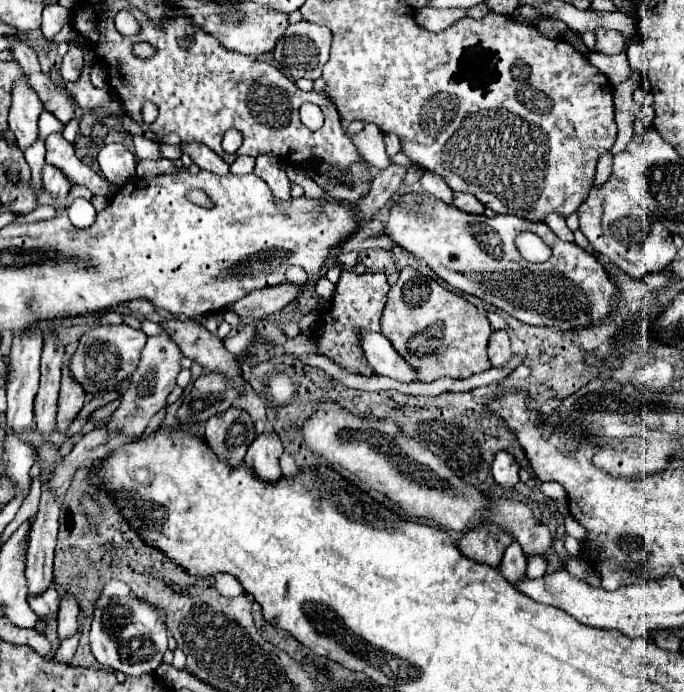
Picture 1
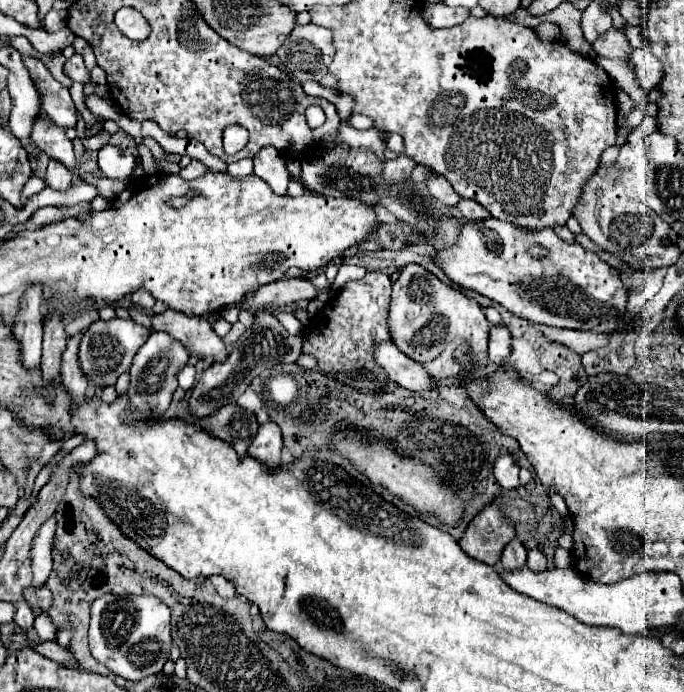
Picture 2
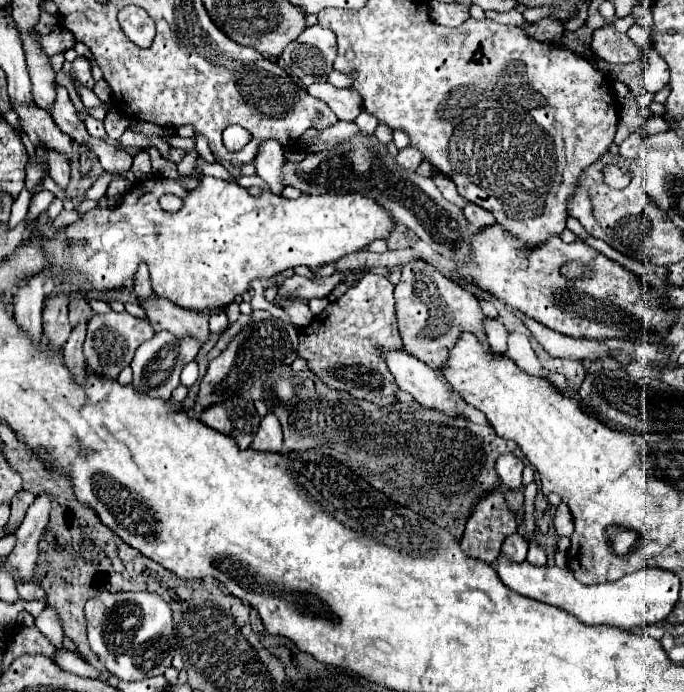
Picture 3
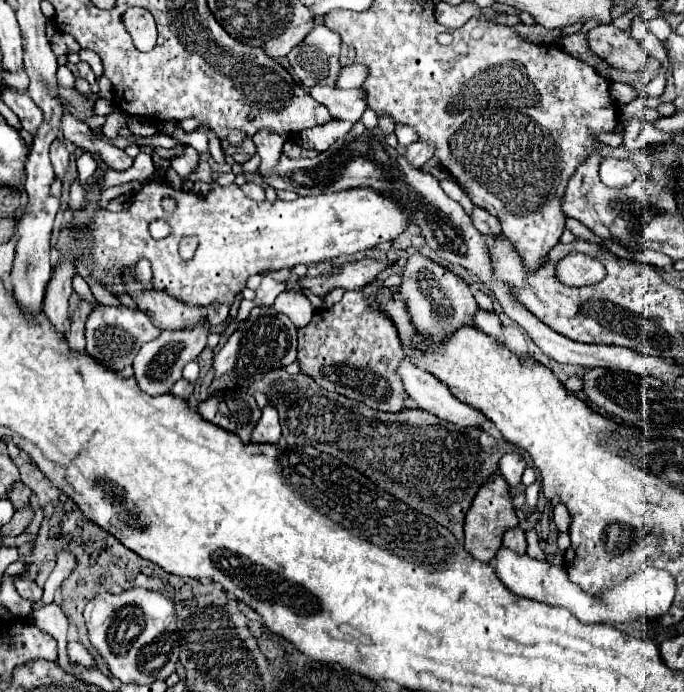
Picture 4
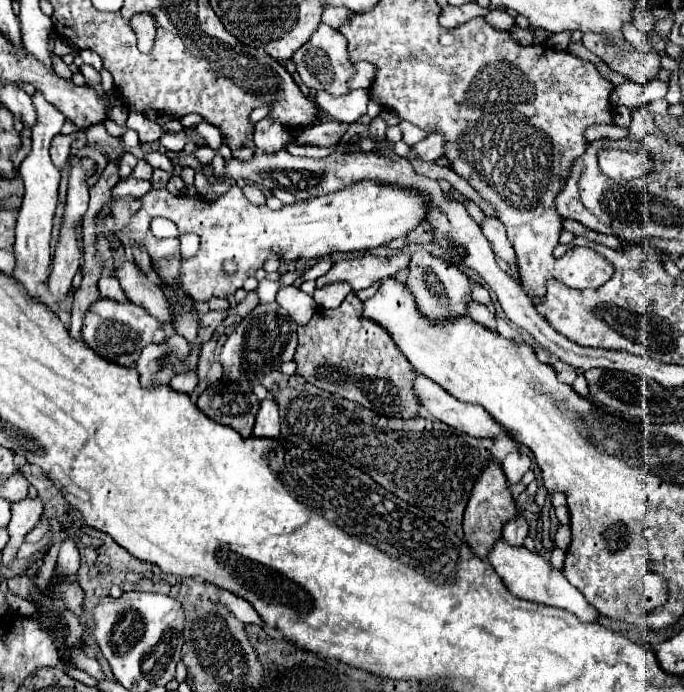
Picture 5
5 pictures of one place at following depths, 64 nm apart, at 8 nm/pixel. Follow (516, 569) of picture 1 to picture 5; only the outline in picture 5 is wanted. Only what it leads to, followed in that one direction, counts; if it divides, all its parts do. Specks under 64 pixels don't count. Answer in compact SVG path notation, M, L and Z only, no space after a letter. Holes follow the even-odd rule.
M516 514L512 520L508 520L504 524L504 530L502 530L502 538L514 546L522 546L526 534L528 534L528 522L522 514Z

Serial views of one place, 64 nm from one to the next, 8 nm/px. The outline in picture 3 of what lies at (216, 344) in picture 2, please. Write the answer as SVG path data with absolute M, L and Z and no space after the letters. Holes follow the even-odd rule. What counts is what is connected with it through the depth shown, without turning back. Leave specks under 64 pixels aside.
M152 296L138 304L146 312L146 316L148 316L150 324L156 328L156 332L168 330L174 336L192 334L192 336L198 336L198 340L202 340L202 344L208 340L208 334L210 334L208 316L204 312L180 308L178 304L174 304L166 298L158 298L158 296Z

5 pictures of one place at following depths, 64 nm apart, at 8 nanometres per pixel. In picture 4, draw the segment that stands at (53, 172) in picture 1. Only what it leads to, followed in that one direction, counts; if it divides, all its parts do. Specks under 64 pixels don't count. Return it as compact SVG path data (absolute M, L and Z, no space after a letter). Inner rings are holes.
M56 138L52 144L50 144L50 160L52 160L52 166L54 166L54 172L56 172L56 178L62 178L66 168L68 168L68 148L66 148L66 140L64 138Z

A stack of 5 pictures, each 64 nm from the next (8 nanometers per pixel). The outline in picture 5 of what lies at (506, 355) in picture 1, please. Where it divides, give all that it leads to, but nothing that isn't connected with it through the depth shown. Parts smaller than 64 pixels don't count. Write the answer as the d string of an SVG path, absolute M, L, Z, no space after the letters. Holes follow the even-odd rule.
M470 302L470 306L468 306L468 316L472 318L472 320L476 320L476 322L480 322L480 324L484 324L486 328L490 328L490 330L494 330L496 328L496 322L494 322L494 316L488 312L488 308L484 306L484 304L478 304L478 302Z

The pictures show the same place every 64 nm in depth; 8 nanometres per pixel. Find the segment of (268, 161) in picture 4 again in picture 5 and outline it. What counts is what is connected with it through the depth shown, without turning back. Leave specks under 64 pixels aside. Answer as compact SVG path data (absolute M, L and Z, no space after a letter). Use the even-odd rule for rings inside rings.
M264 118L254 124L254 142L266 152L276 152L278 148L284 148L290 138L290 132L278 120Z

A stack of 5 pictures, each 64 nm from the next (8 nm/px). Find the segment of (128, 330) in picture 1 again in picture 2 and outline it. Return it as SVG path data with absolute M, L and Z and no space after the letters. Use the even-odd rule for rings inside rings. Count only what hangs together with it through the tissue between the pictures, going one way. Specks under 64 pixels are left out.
M112 318L112 320L96 320L90 324L84 332L82 344L80 344L80 364L90 382L96 386L112 386L116 384L116 378L124 372L130 370L132 358L136 350L148 340L152 334L150 328L136 324L134 320L124 320L124 318Z

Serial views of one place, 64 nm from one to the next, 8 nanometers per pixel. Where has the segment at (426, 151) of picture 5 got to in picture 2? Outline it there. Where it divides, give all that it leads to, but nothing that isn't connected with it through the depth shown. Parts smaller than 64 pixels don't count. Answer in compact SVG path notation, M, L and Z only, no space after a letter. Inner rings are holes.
M400 154L396 160L386 162L384 180L392 182L394 178L406 178L406 176L410 176L410 172L412 172L414 168L416 168L414 158L410 158L410 156L406 156L406 154Z

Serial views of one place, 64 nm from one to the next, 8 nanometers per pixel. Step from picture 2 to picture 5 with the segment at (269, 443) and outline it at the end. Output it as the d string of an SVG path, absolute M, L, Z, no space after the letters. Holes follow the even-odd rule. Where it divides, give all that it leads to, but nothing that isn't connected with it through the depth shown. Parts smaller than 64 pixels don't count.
M266 396L260 402L260 410L256 414L254 436L260 436L260 438L276 438L276 436L280 436L278 402L276 402L274 396Z

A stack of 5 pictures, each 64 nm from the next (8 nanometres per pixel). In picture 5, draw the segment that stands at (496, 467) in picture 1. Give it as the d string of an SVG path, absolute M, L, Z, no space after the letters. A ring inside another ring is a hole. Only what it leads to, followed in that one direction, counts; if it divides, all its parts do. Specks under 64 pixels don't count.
M520 452L508 454L500 464L502 464L502 468L504 468L506 478L508 478L510 484L518 484L518 482L522 480L522 476L524 476L524 474L530 470L530 466L532 466L530 458L524 456L524 454L520 454Z

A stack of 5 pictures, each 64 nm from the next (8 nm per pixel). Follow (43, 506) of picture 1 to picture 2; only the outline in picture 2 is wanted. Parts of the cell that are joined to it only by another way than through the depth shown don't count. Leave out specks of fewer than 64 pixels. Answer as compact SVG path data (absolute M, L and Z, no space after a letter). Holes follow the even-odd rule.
M54 516L42 524L42 528L38 530L38 536L34 538L34 546L32 546L32 572L34 572L34 580L32 586L40 588L44 586L50 570L52 570L52 540L54 540Z

